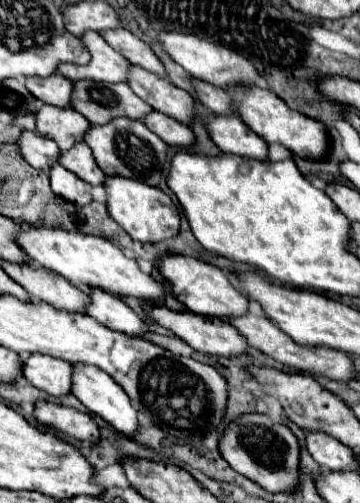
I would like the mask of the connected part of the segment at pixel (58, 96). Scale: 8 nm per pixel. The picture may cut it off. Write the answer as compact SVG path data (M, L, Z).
M52 74L48 78L26 78L24 84L44 104L58 108L70 106L70 92L74 92L74 82L62 78L62 74Z

